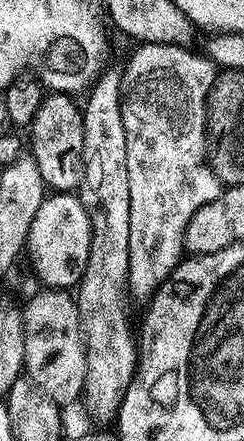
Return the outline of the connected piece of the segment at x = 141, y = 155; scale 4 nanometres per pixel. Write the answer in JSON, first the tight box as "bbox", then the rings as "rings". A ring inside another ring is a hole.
{"bbox":[121,44,221,299],"rings":[[[140,44],[139,49],[132,55],[131,59],[125,64],[123,72],[123,98],[121,99],[121,123],[125,123],[125,142],[126,142],[126,166],[128,167],[129,177],[129,198],[130,198],[130,218],[129,218],[129,267],[127,284],[130,288],[130,296],[137,299],[150,299],[154,293],[160,292],[163,280],[181,265],[181,258],[184,256],[183,232],[193,219],[193,215],[205,203],[217,199],[221,191],[221,183],[217,175],[211,170],[211,164],[207,161],[207,97],[211,94],[211,88],[217,76],[217,66],[210,57],[202,52],[190,53],[190,48],[182,45],[145,45]]]}

